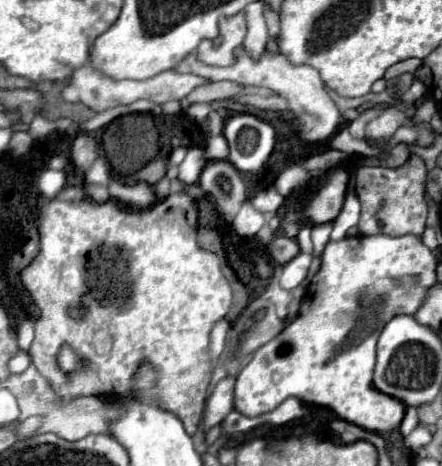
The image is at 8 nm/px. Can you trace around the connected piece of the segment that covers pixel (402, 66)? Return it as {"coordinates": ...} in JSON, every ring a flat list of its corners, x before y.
{"coordinates":[[410,58,410,60,402,60,402,62,398,62,398,64,394,64,394,66,390,66,388,70,386,70,386,74,384,74,384,78,388,80,388,78,394,78,394,76,398,76,398,74,404,74,404,72,416,72,416,68,422,64,422,60,418,60,418,58]]}

